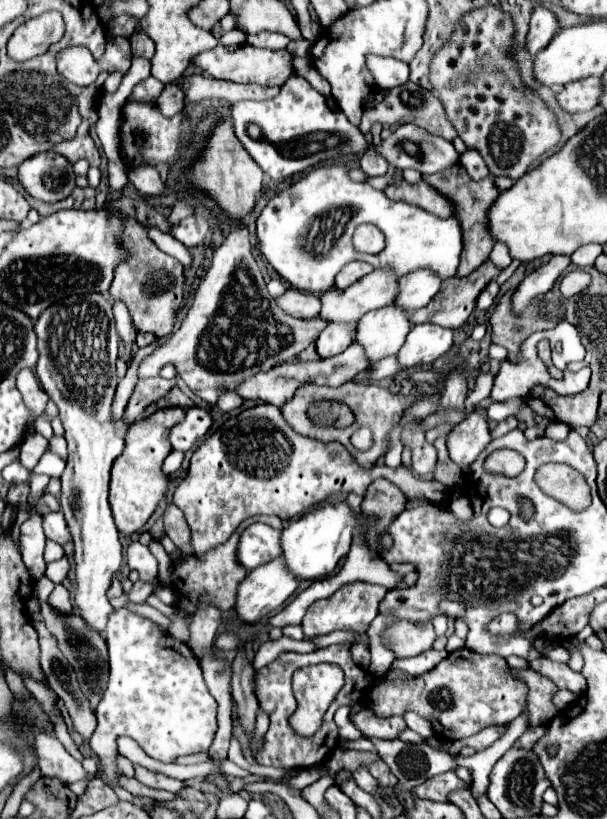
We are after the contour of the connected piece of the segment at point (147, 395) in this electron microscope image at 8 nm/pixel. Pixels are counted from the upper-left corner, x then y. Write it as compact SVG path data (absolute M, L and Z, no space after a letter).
M156 376L156 378L140 378L134 392L132 392L132 396L130 396L130 400L128 400L128 406L124 410L124 422L128 418L138 420L142 416L144 408L148 404L152 404L154 400L162 398L172 386L176 386L176 380L164 380L160 376Z

